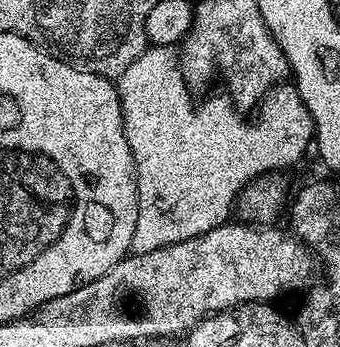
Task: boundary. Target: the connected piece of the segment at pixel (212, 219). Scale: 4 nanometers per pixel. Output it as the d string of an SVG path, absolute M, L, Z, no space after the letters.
M148 46L145 53L141 53L141 57L137 57L137 61L133 61L133 65L129 65L129 69L125 69L125 73L121 73L117 80L119 88L119 100L121 101L121 109L123 110L123 128L125 129L125 137L129 141L129 149L133 153L133 161L135 162L135 184L137 185L137 193L139 194L139 208L137 209L137 225L133 229L133 241L131 242L131 251L136 255L141 253L149 253L153 249L161 249L173 245L177 241L185 241L192 238L191 219L195 223L203 222L203 225L218 225L226 223L232 218L233 212L237 207L237 200L242 191L247 188L250 183L255 182L260 177L270 176L272 173L279 173L282 167L291 167L303 154L307 151L307 146L312 146L315 138L315 122L311 120L309 109L305 109L305 105L301 101L299 92L291 85L280 85L267 92L263 97L263 102L257 108L255 123L250 123L246 119L244 112L231 102L226 94L220 95L208 94L204 103L199 103L195 107L193 92L187 83L183 80L183 70L179 64L179 57L175 47L152 47Z

